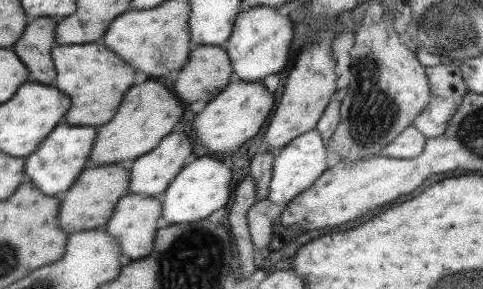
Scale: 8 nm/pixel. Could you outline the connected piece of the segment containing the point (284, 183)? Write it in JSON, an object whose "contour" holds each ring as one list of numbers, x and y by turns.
{"contour":[[314,128,298,135,288,145,276,152,267,199,272,204,285,205,290,200,294,200,305,189,308,189,328,169,326,149,321,133]]}

